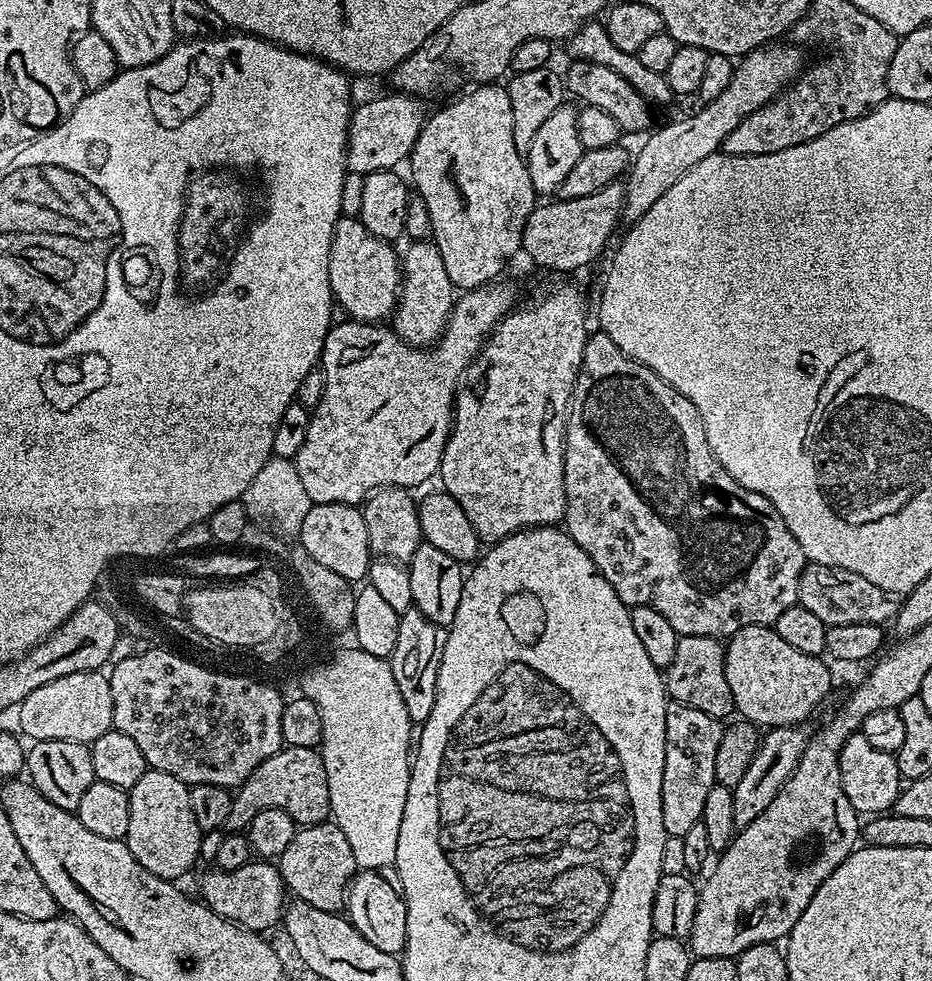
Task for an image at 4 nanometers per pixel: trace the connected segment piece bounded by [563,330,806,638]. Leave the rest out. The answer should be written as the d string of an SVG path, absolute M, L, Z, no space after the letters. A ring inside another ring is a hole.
M603 330L589 335L584 344L582 364L568 400L568 419L564 421L564 507L563 523L566 531L581 550L594 562L597 572L610 582L616 597L625 604L637 608L650 606L674 626L677 637L715 636L730 638L738 630L752 624L775 625L776 620L788 608L797 607L800 599L800 575L806 567L802 546L790 534L786 522L776 513L770 501L757 492L746 490L718 462L710 450L698 410L685 396L678 394L662 377L655 376L650 369L632 360L614 346L612 339Z

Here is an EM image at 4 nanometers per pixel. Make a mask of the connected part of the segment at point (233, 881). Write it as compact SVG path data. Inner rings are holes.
M249 862L229 872L215 870L216 872L206 873L200 880L199 895L203 903L213 908L223 920L231 920L249 932L264 934L267 933L267 928L272 928L275 924L277 927L281 923L286 907L286 889L280 869L275 863L256 863Z

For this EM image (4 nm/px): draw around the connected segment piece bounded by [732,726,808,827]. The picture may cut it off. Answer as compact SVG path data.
M776 726L770 732L763 735L759 741L758 749L753 756L744 776L733 788L734 798L734 820L741 827L749 825L756 817L765 812L766 807L774 800L780 792L781 787L792 776L793 770L797 768L797 762L801 760L807 744L807 737L803 736L794 726Z

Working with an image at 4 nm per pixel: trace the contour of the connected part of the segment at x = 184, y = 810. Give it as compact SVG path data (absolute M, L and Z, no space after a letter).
M149 770L142 778L138 778L138 782L128 792L128 805L130 806L130 826L126 843L134 854L134 858L142 866L146 866L146 870L150 870L150 874L158 874L158 878L163 880L179 881L179 876L186 875L201 859L202 829L194 818L189 785L165 772Z

